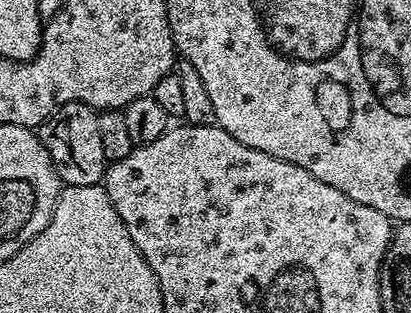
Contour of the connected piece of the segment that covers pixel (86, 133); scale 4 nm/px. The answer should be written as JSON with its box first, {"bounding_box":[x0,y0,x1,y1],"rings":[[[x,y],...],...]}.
{"bounding_box":[37,100,109,186],"rings":[[[71,100],[67,104],[60,104],[55,111],[39,125],[37,135],[39,141],[49,150],[49,158],[55,163],[55,172],[60,181],[66,186],[93,186],[100,183],[103,173],[107,171],[109,161],[105,158],[105,150],[101,150],[101,134],[97,127],[99,112],[83,104],[79,100]]]}

